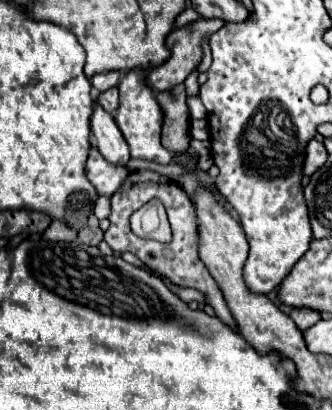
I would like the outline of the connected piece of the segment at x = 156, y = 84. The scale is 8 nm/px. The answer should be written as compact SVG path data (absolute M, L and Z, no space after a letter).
M198 20L192 26L184 26L170 32L166 38L166 44L170 48L170 58L146 74L146 84L154 92L164 92L182 84L186 76L202 60L202 48L200 48L202 36L216 32L218 28L222 28L222 24L224 24L222 20Z

